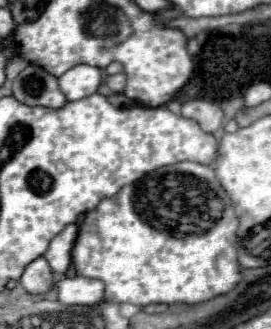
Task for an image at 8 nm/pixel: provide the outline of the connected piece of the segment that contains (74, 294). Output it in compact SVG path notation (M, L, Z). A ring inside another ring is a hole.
M80 275L74 279L66 277L56 283L56 291L58 291L60 303L64 305L92 307L92 305L106 301L104 283L98 279L90 279L90 277L80 277Z

